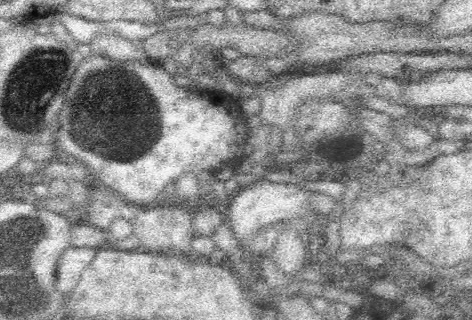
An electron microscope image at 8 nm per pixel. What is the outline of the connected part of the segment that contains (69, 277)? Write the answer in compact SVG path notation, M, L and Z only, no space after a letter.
M67 248L57 266L59 274L55 286L59 288L59 292L69 294L77 286L83 270L93 262L93 258L95 248Z

